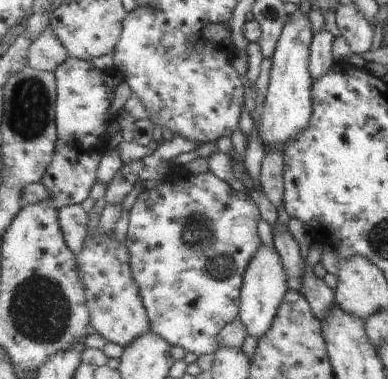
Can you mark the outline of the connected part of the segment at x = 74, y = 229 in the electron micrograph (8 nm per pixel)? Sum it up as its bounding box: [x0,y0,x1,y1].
[59,205,88,256]

